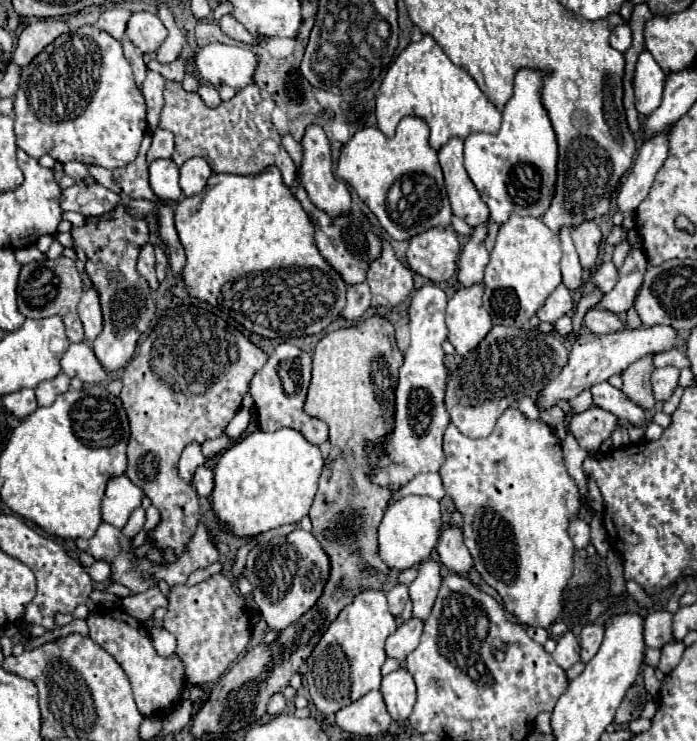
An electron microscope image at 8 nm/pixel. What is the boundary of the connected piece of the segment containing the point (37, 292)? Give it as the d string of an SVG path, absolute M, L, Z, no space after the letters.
M62 256L58 260L30 262L30 264L24 264L20 270L20 278L18 278L18 310L20 310L20 314L24 314L26 318L32 318L32 320L58 314L66 326L66 334L68 334L70 342L84 340L82 322L76 314L80 296L82 296L82 278L76 270L76 264L66 256Z

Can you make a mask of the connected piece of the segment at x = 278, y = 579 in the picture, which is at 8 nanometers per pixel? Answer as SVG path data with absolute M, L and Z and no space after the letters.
M296 528L288 536L278 536L270 542L256 544L248 554L246 570L246 578L254 586L252 594L262 618L272 630L280 632L316 604L328 582L330 562L320 542L310 532Z

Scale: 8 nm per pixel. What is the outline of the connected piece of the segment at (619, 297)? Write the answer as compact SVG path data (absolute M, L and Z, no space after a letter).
M632 246L624 264L618 270L618 284L608 294L602 296L600 308L606 308L612 314L622 314L628 308L632 308L646 268L648 268L646 256L642 254L640 248Z

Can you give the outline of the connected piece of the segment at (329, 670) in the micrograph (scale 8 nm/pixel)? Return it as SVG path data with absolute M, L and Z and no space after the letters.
M380 590L360 592L328 626L312 654L308 656L308 692L322 714L336 714L370 690L380 688L380 668L386 660L384 642L396 632L396 618L386 606L386 594Z

